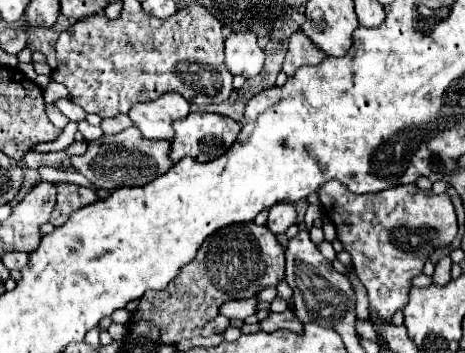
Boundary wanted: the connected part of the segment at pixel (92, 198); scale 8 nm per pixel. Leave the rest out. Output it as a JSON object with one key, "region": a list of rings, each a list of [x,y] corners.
{"region":[[[57,184],[57,204],[55,210],[51,212],[51,224],[53,226],[61,226],[71,212],[97,202],[99,196],[95,190],[87,188],[87,186],[77,186],[77,184]]]}

